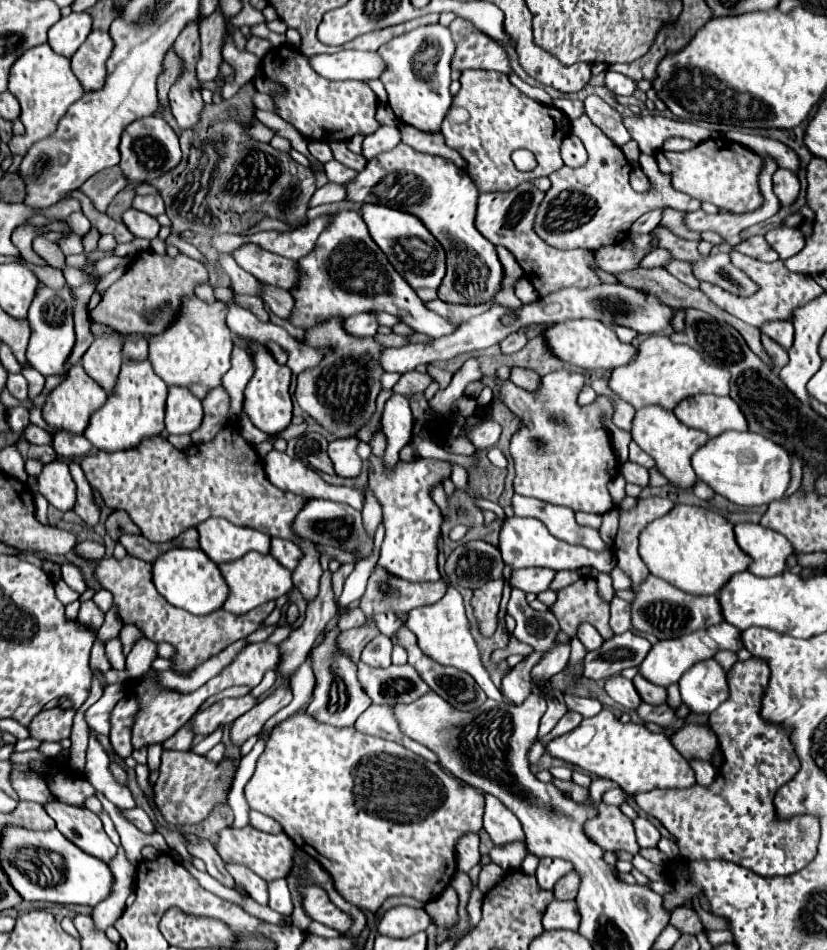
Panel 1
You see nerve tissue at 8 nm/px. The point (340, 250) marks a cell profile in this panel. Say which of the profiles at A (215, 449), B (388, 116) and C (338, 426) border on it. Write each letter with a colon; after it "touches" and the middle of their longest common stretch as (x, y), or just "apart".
A: apart
B: apart
C: touches (324, 323)

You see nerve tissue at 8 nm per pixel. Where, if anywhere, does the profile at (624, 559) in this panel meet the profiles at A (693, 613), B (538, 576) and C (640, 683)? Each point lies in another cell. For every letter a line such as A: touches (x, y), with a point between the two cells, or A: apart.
A: touches (641, 583)
B: apart
C: apart

